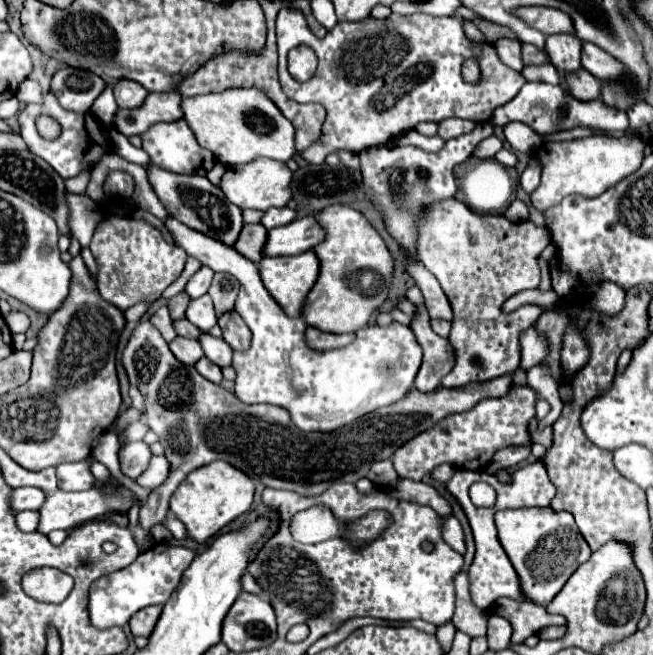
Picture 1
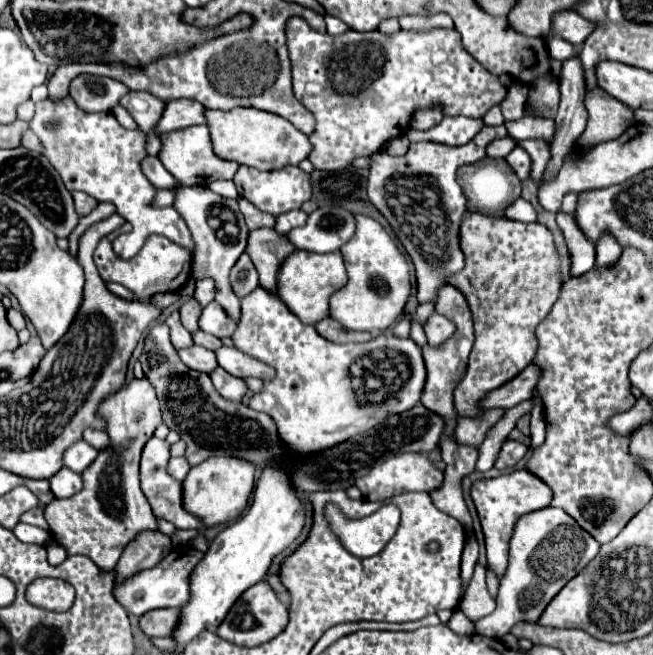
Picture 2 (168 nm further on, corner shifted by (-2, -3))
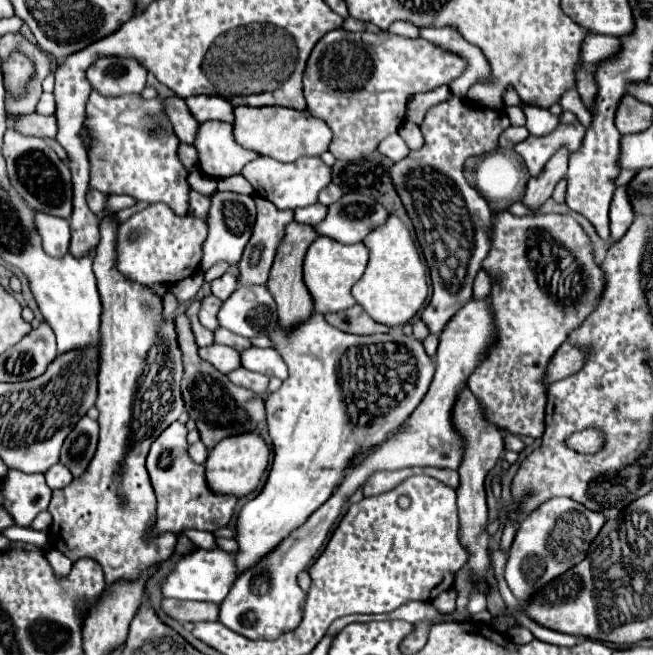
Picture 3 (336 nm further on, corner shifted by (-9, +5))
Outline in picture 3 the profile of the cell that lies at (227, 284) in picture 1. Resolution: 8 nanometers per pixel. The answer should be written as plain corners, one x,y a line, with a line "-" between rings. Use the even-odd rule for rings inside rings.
254,196
258,218
252,238
238,262
242,284
266,284
276,250
284,238
284,228
294,220
294,210
278,210
270,200

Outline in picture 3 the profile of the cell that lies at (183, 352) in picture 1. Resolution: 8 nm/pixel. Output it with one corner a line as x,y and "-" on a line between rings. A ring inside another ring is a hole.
212,344
206,348
200,348
200,356
210,362
212,366
216,366
220,372
228,374
236,368
242,366
240,362
240,352
232,346
222,346
222,344

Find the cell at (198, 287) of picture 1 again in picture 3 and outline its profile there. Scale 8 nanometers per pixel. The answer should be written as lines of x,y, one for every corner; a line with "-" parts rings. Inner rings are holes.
224,274
212,282
212,294
218,296
220,300
226,300
236,288
238,288
238,276
234,274

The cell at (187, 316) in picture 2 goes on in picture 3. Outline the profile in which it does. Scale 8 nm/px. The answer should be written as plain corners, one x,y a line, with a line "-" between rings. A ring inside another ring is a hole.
208,296
202,300
202,308
200,308
200,322
208,328
208,330
216,330
218,324
218,310
222,308
222,300
218,300
216,296

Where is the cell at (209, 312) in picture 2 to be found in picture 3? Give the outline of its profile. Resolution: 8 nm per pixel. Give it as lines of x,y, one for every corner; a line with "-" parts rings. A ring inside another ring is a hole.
264,284
240,286
234,296
222,304
218,320
222,328
234,334
246,338
266,336
274,332
274,326
278,326
276,302

